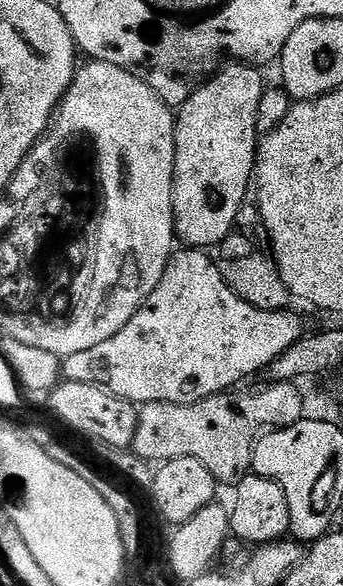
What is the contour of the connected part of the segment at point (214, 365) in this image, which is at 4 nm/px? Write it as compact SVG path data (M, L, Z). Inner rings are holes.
M186 247L184 250L174 251L173 255L169 257L169 264L166 266L162 280L157 283L155 290L146 298L141 309L126 322L123 330L119 330L119 334L107 338L107 342L99 342L95 346L91 346L91 350L79 350L79 354L64 357L63 376L65 380L71 382L91 382L95 386L103 386L107 390L111 390L111 394L124 400L131 400L138 406L154 404L155 402L194 404L200 400L206 400L209 396L217 396L220 392L230 391L234 386L240 385L237 384L240 380L245 380L248 376L255 375L256 372L264 373L269 365L274 364L295 341L301 339L302 335L301 320L293 313L293 310L268 312L251 306L251 302L243 302L243 298L239 298L239 294L235 294L235 290L231 290L231 286L227 286L223 274L219 274L216 259L208 251Z

